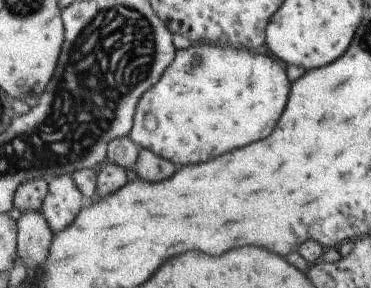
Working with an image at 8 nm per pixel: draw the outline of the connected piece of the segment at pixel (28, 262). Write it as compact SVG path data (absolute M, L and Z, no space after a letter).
M43 211L21 215L18 219L18 255L26 269L35 269L45 263L53 231Z

